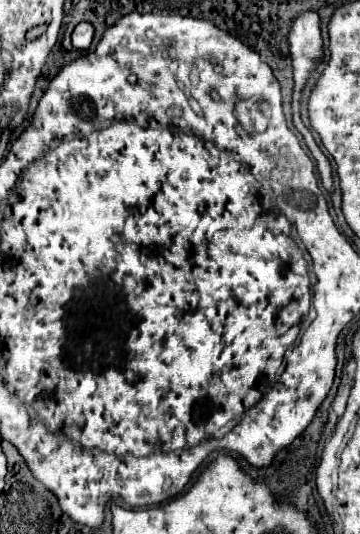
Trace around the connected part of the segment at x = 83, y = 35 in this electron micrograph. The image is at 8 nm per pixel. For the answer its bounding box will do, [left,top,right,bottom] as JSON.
[72,22,94,50]

